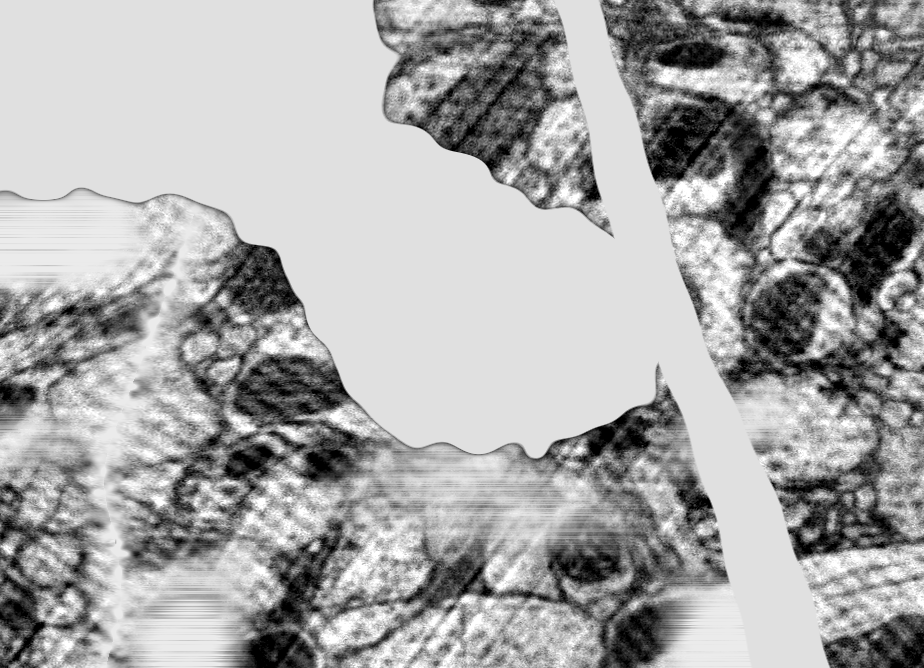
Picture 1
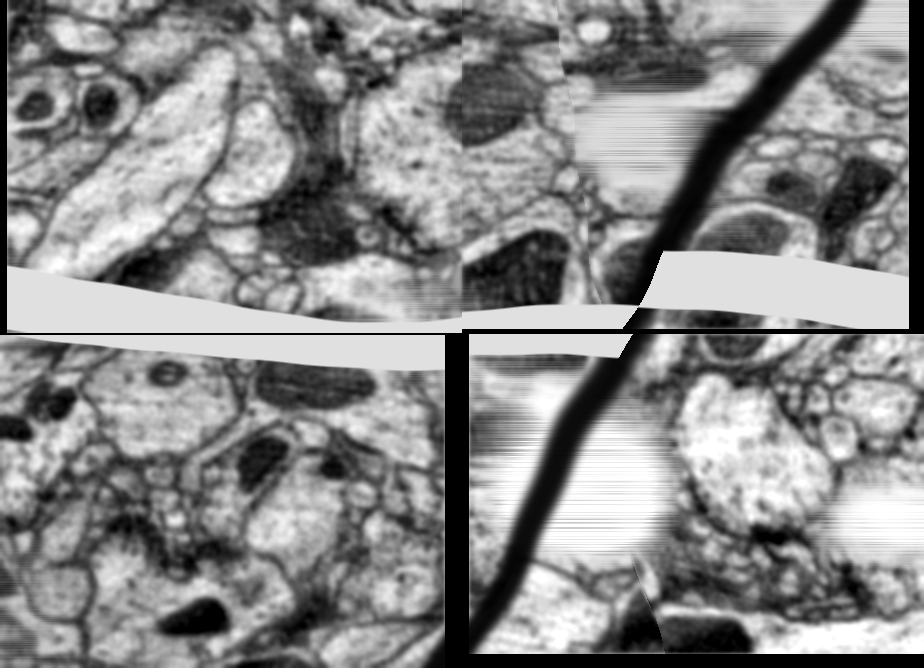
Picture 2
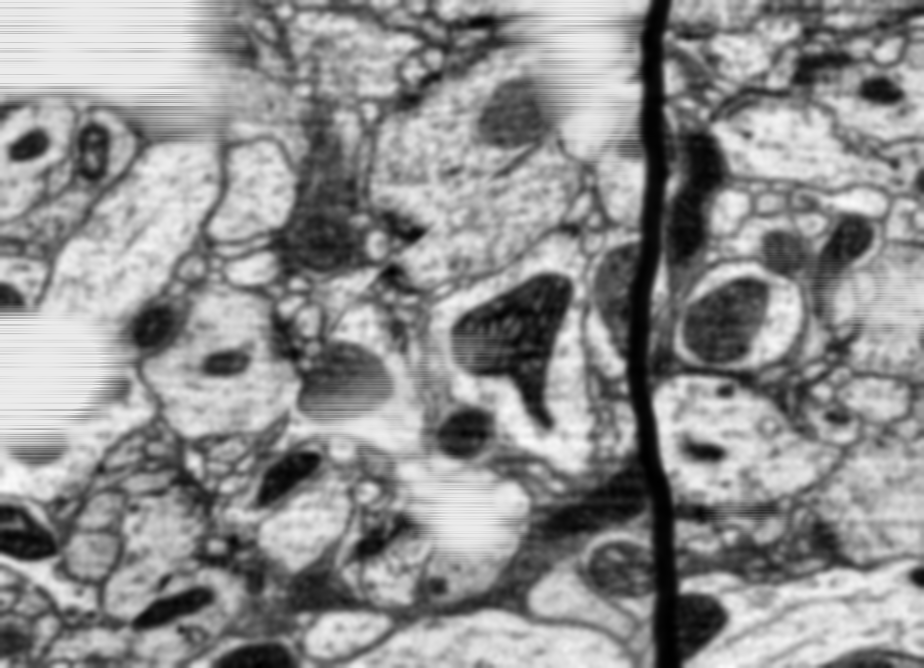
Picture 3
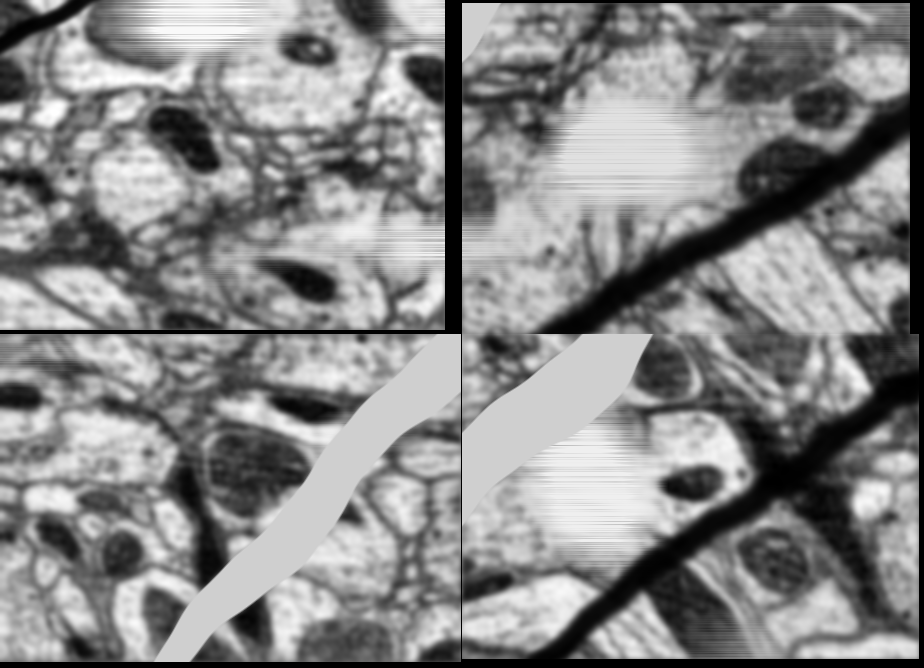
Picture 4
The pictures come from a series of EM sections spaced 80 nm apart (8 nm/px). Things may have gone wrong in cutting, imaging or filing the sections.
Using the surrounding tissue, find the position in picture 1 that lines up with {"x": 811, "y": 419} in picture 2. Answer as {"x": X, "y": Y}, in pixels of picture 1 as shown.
{"x": 864, "y": 404}

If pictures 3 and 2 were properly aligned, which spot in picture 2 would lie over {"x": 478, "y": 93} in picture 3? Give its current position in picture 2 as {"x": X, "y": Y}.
{"x": 443, "y": 87}

